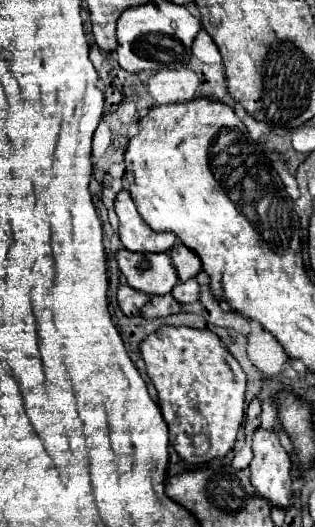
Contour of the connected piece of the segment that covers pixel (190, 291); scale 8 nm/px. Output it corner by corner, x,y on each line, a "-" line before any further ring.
190,278
188,282
176,284
172,290
172,296
180,302
180,304
194,304
200,300
200,284
196,278

